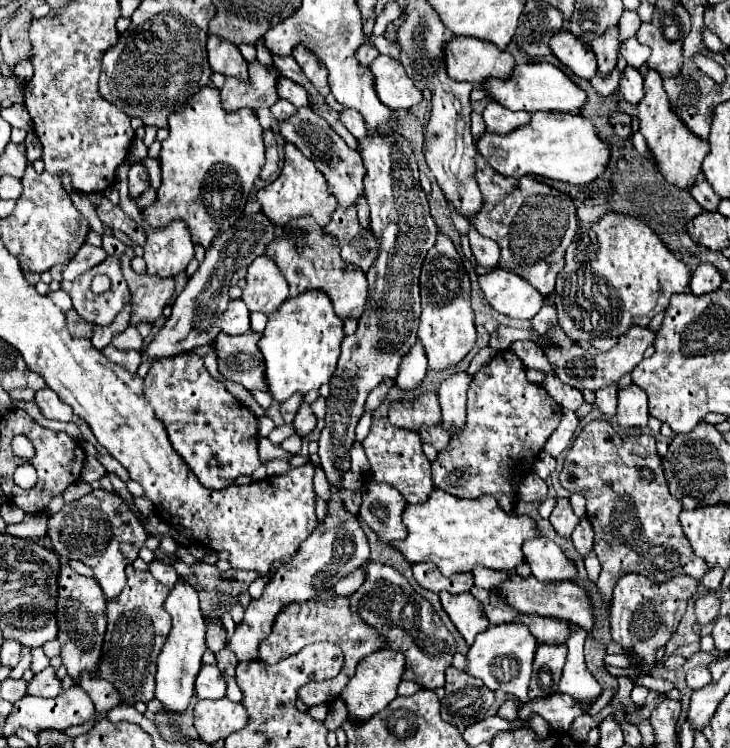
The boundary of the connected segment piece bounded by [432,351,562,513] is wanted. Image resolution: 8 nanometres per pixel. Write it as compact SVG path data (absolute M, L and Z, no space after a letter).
M500 351L486 367L474 375L468 387L468 423L460 435L452 437L448 449L440 453L432 463L434 487L462 499L492 495L498 507L510 513L518 501L518 485L524 477L524 469L532 469L534 459L542 451L546 439L556 431L560 417L562 407L558 407L558 403L554 403L554 399L550 399L550 395L540 385L534 385L526 379L522 361L512 351Z

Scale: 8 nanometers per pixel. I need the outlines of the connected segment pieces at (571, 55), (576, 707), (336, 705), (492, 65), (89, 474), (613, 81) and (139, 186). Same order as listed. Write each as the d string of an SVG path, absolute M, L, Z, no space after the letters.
M558 31L556 35L552 35L550 49L558 57L558 61L566 65L574 75L590 81L598 73L590 47L584 45L578 37L570 35L570 31Z
M562 693L548 695L546 699L532 699L518 707L518 719L530 719L530 715L540 715L556 731L564 731L564 725L572 725L572 721L582 713L586 713L582 703Z
M336 699L336 701L332 703L332 713L326 717L324 725L326 725L330 731L336 731L336 729L340 729L346 721L348 721L348 717L346 717L346 707L344 707L344 703L342 703L340 699Z
M454 35L444 47L446 73L458 81L470 81L480 87L486 79L508 79L514 59L508 51L500 51L488 41Z
M88 457L86 459L86 463L84 463L84 471L82 471L82 481L86 481L86 483L94 483L94 481L98 481L98 479L102 479L102 477L106 477L108 473L106 473L106 469L102 467L102 463L96 459L96 457Z
M614 69L614 73L608 75L608 79L602 79L600 75L596 75L590 83L602 97L608 97L618 87L618 81L620 81L620 73L618 73L618 69Z
M132 163L130 165L128 179L130 179L130 195L134 195L134 197L138 197L142 191L146 191L150 187L148 171L142 163Z

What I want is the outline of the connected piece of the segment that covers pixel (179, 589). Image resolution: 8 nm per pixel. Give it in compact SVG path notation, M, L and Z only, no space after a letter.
M178 581L164 603L166 611L172 615L172 629L168 633L166 645L162 647L156 661L156 691L154 697L162 703L162 709L170 715L180 715L188 709L194 695L194 681L202 667L202 653L206 651L206 623L198 607L198 593L184 581Z

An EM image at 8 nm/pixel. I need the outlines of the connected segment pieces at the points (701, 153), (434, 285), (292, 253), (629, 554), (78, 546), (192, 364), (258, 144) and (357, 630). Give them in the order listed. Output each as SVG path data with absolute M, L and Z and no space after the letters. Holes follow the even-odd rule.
M648 71L644 77L644 99L638 105L638 121L640 121L640 133L646 139L646 145L652 153L652 163L660 171L660 175L670 181L676 189L688 191L700 177L702 161L708 155L708 141L698 139L692 135L686 125L678 119L678 115L670 109L668 95L662 87L662 77L654 71Z
M438 231L436 245L428 251L422 271L420 271L420 323L418 339L422 341L428 357L428 367L434 371L444 371L460 363L476 343L474 311L470 309L470 279L462 265L462 259L444 233Z
M302 217L302 219L292 221L292 225L306 231L306 247L302 251L298 251L294 247L294 241L288 239L286 235L280 235L274 241L270 241L264 251L266 257L274 259L282 277L286 279L286 283L290 287L290 297L296 297L296 295L310 291L310 289L320 289L330 297L334 313L340 319L360 319L362 311L366 307L366 299L368 299L368 283L366 283L364 271L342 261L338 239L334 239L332 235L326 235L314 223L314 219Z
M606 421L588 423L564 459L560 485L586 499L588 521L596 533L594 551L602 563L596 587L604 605L610 605L614 583L628 573L644 573L656 583L682 573L696 581L702 581L706 575L706 563L694 555L682 531L678 519L682 505L668 491L662 459L656 455L656 439L652 435L622 439ZM640 469L650 469L654 479L642 479Z
M98 489L78 501L64 503L56 515L50 515L48 537L52 541L52 549L62 559L78 559L88 565L106 599L116 599L126 585L124 569L138 557L148 533L118 495Z
M182 353L156 361L144 377L144 395L152 403L156 417L164 421L172 447L182 455L198 481L208 489L226 489L240 475L252 475L260 467L258 459L258 419L256 415L236 401L222 381L214 379L204 367L202 357L196 353Z
M204 87L196 95L192 95L184 109L170 115L170 135L162 141L160 149L160 169L162 169L162 185L156 191L156 201L142 209L142 221L150 227L166 227L174 219L182 219L192 235L194 245L202 245L204 249L220 235L230 229L236 219L242 217L248 195L254 187L254 181L264 167L264 141L262 127L250 109L240 109L234 113L226 113L220 103L220 93L214 87Z
M328 589L312 601L288 605L278 615L272 633L260 643L260 661L278 663L280 659L286 659L288 655L296 655L304 645L310 645L316 641L330 641L330 643L338 645L342 649L344 661L346 661L342 665L342 671L338 673L338 677L328 679L326 683L308 683L308 685L300 687L300 691L298 691L298 699L304 701L306 705L332 703L340 695L340 691L346 687L346 683L354 677L354 669L356 669L358 661L362 661L366 655L378 651L380 645L384 645L384 641L380 641L378 637L380 635L372 627L366 627L366 623L356 613L350 611L348 597L334 597L332 589Z

